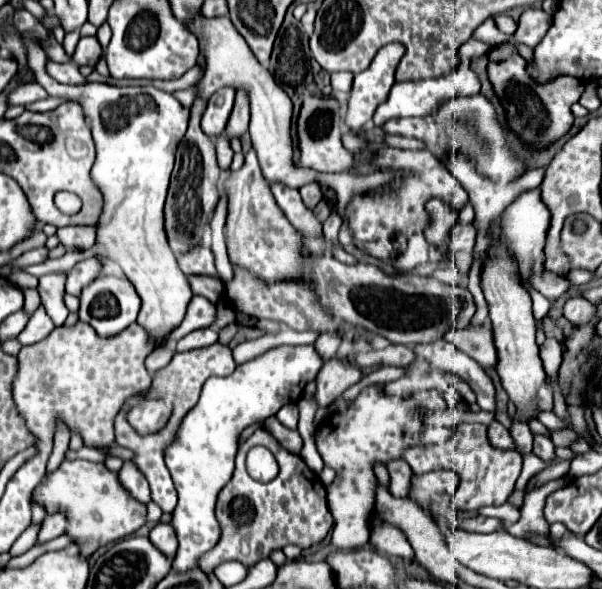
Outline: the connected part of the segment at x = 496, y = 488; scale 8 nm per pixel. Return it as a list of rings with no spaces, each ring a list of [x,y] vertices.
[[[458,424],[454,436],[434,446],[409,445],[402,452],[402,460],[408,462],[412,474],[426,474],[430,470],[450,468],[460,476],[460,486],[454,494],[456,510],[478,510],[480,506],[500,506],[514,492],[514,482],[522,470],[522,456],[516,450],[494,448],[488,440],[488,428],[484,424]]]

